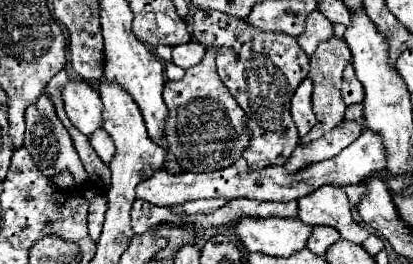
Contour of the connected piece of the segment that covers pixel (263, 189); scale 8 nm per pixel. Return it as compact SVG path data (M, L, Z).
M365 131L351 143L351 147L345 147L335 159L325 159L323 163L313 163L311 167L305 167L305 171L295 171L295 175L289 175L287 163L283 165L271 165L263 169L253 169L247 167L245 159L239 159L231 167L215 173L205 173L205 175L195 175L195 173L171 173L167 169L157 171L151 179L141 181L135 189L135 197L143 199L153 205L165 205L173 207L183 201L193 201L193 199L235 199L235 197L247 197L247 199L257 199L257 201L291 201L309 195L321 185L333 183L333 185L347 185L347 183L361 183L365 181L373 171L381 171L387 167L387 151L383 139L375 131Z

